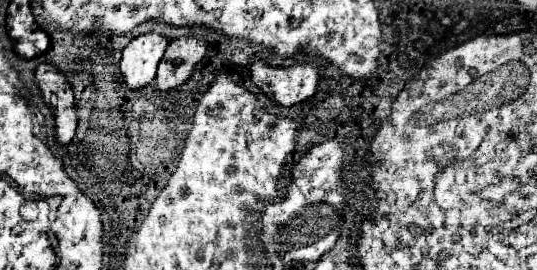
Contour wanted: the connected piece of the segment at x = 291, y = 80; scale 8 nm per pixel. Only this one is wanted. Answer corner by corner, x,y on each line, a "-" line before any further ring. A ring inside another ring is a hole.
263,61
251,65
251,81
277,105
291,107
311,97
319,83
315,65
303,63
289,69
273,69

